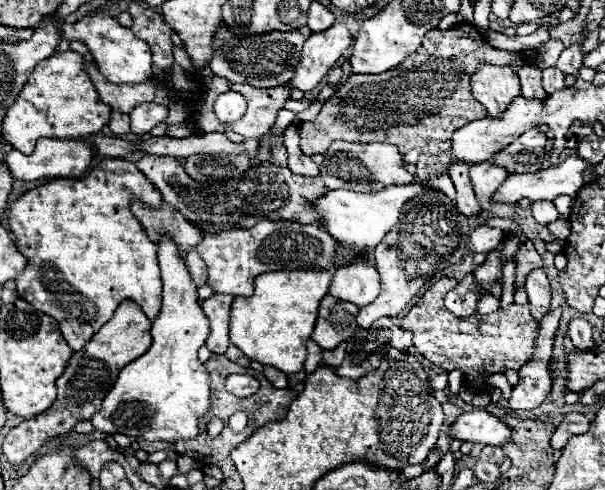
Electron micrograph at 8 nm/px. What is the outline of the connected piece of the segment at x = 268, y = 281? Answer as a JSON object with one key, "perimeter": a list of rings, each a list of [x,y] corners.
{"perimeter":[[[275,271],[255,277],[255,293],[251,297],[235,297],[231,303],[231,319],[229,319],[231,343],[239,347],[251,361],[271,365],[283,371],[285,375],[299,373],[307,359],[305,343],[313,333],[319,303],[329,291],[331,277],[333,277],[331,271]]]}

